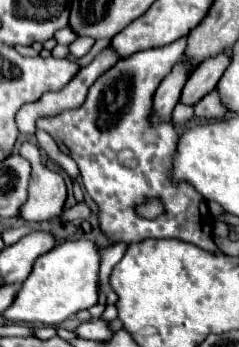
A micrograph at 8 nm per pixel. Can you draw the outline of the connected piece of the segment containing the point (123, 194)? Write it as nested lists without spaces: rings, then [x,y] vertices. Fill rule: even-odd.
[[[186,37],[164,47],[150,47],[120,59],[104,71],[100,79],[96,79],[80,109],[64,111],[50,119],[38,119],[36,125],[78,163],[82,183],[100,207],[100,227],[108,237],[116,233],[116,239],[126,243],[142,241],[146,237],[170,237],[194,243],[210,253],[218,253],[218,247],[212,241],[214,219],[206,199],[190,183],[174,183],[170,177],[172,159],[178,147],[176,129],[172,123],[150,125],[146,119],[152,109],[154,91],[184,55],[184,49]],[[128,155],[133,157],[136,167],[125,164]],[[146,197],[162,199],[166,213],[152,221],[136,215],[134,207]]]

